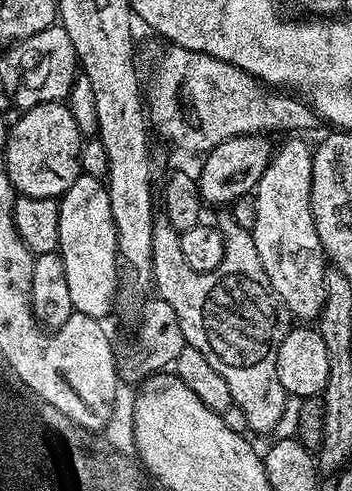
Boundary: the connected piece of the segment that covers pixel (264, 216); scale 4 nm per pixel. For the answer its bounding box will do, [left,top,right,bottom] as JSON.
[251,137,329,320]

